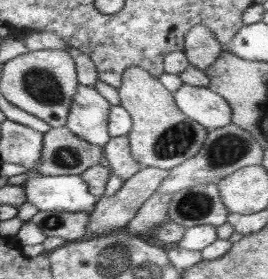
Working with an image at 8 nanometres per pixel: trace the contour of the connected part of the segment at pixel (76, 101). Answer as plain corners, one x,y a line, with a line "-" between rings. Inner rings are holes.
79,83
65,125
73,134
103,149
112,137
108,133
111,105
95,88

